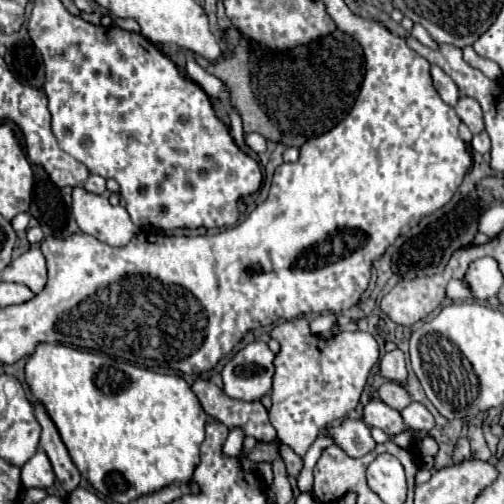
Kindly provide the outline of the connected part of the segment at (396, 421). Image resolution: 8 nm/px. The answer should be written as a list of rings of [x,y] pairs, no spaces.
[[[371,399],[363,409],[363,421],[369,427],[379,427],[387,435],[397,435],[405,431],[405,423],[401,419],[401,413],[393,407],[385,405],[381,399]]]

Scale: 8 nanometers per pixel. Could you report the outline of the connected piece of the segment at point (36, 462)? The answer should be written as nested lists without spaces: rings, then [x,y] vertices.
[[[39,449],[39,451],[23,465],[21,479],[23,479],[23,485],[25,485],[27,489],[31,489],[31,487],[47,489],[47,487],[51,487],[51,485],[55,483],[55,473],[53,473],[51,461],[49,461],[49,457],[45,455],[43,449]]]

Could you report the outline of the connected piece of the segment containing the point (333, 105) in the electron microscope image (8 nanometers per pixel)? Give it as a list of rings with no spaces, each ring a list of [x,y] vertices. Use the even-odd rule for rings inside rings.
[[[235,27],[223,29],[221,39],[225,43],[223,55],[213,61],[207,71],[225,83],[229,91],[229,103],[241,115],[245,133],[259,133],[267,141],[275,141],[285,147],[301,147],[311,137],[319,137],[331,131],[339,121],[343,121],[359,95],[359,87],[365,75],[363,49],[349,33],[341,29],[335,29],[329,37],[321,37],[317,41],[311,41],[309,45],[299,45],[287,51],[259,47]]]

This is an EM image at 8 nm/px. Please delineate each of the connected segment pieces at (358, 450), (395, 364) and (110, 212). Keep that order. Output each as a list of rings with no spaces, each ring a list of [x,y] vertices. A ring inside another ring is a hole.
[[[343,419],[343,423],[337,427],[325,427],[323,433],[329,435],[333,443],[349,457],[363,457],[375,449],[371,431],[361,419]]]
[[[395,349],[385,353],[385,357],[381,359],[381,375],[389,381],[403,381],[407,377],[405,371],[405,359],[403,359],[403,351]]]
[[[81,187],[73,191],[73,217],[79,229],[111,247],[125,247],[137,233],[129,213],[117,205],[113,207],[105,197],[87,193]]]

